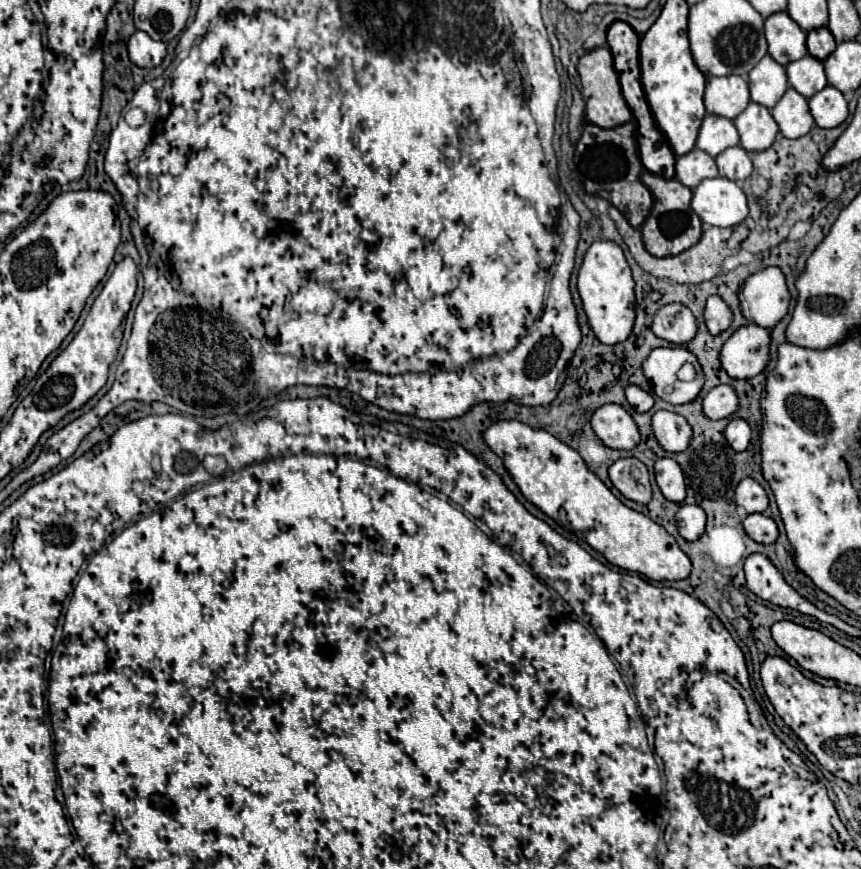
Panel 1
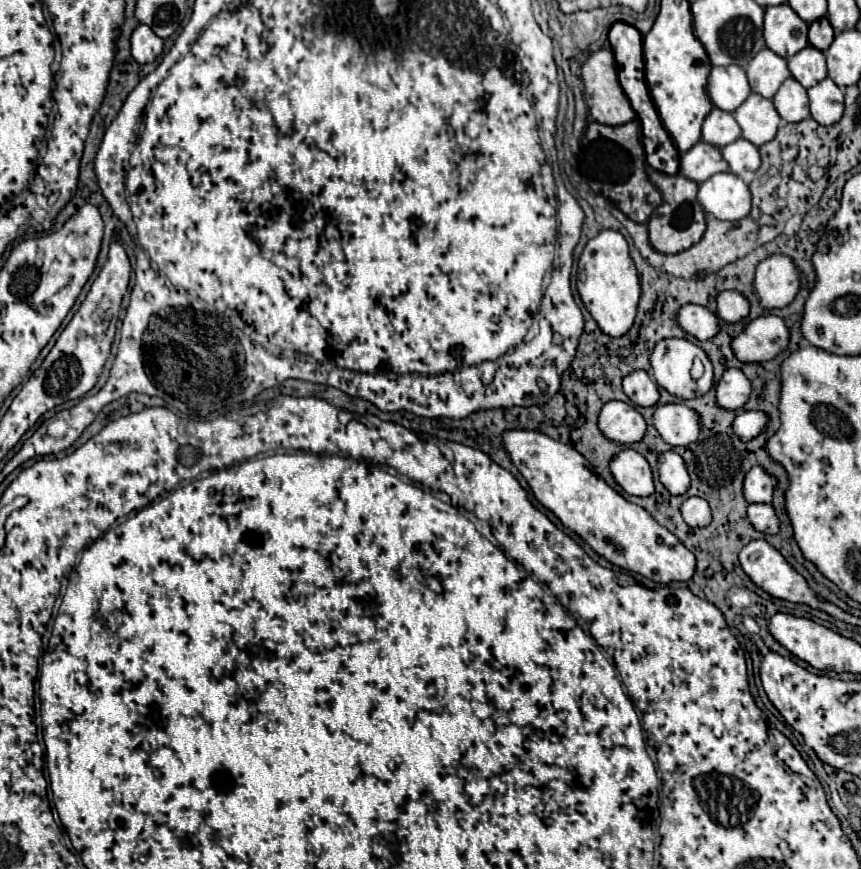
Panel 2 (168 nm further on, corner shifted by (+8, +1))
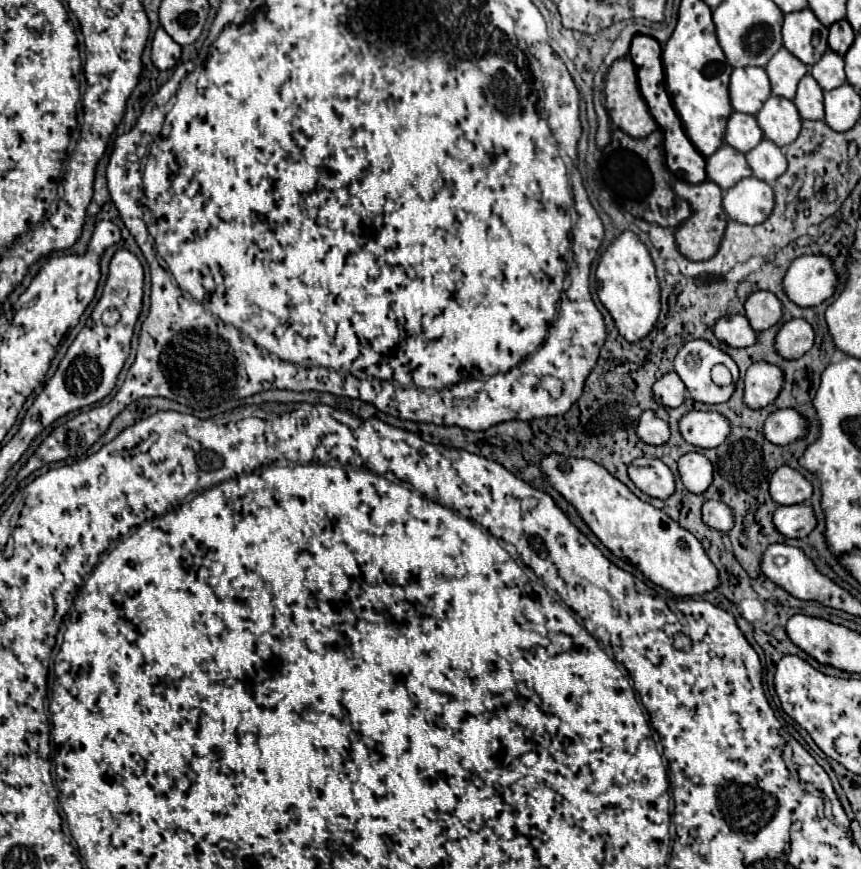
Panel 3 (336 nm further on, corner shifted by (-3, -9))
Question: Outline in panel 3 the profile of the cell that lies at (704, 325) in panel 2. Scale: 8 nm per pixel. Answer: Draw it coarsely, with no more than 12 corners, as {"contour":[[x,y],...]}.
{"contour":[[745,314],[719,318],[715,334],[733,348],[753,346],[757,332]]}

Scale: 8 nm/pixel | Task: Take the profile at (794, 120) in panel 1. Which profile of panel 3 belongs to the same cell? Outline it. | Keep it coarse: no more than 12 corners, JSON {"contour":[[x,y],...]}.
{"contour":[[811,74],[793,102],[803,120],[823,120],[823,88]]}

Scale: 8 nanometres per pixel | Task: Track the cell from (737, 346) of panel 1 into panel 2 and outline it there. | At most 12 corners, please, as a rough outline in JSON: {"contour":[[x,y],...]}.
{"contour":[[766,314],[732,338],[740,362],[766,362],[788,344],[782,318]]}

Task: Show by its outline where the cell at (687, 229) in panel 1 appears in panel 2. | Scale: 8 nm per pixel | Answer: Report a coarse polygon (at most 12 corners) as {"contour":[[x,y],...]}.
{"contour":[[652,172],[662,204],[648,218],[654,250],[678,254],[702,238],[698,184]]}

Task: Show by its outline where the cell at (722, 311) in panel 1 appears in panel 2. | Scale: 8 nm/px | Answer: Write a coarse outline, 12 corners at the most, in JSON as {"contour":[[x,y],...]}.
{"contour":[[734,290],[720,292],[716,314],[724,322],[748,316],[748,300]]}

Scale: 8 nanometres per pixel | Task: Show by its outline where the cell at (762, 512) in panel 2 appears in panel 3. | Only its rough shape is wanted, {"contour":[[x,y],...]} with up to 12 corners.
{"contour":[[811,504],[779,506],[773,522],[787,538],[817,526]]}

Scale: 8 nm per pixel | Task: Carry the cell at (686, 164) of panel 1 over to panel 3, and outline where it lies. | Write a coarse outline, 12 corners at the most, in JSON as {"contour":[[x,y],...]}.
{"contour":[[723,144],[707,158],[707,178],[723,190],[751,176],[745,154]]}

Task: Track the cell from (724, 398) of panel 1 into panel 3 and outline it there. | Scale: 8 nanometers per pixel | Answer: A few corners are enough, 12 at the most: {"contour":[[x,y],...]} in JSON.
{"contour":[[755,362],[745,374],[745,404],[763,408],[783,388],[783,370]]}

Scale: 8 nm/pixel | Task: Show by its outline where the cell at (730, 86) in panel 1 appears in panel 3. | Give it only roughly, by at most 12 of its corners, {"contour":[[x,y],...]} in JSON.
{"contour":[[735,68],[729,94],[735,112],[757,114],[771,96],[767,72]]}

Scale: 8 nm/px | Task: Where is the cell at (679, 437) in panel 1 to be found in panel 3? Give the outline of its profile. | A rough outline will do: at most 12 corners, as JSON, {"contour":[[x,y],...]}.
{"contour":[[689,412],[683,438],[699,448],[723,444],[731,422],[719,412]]}

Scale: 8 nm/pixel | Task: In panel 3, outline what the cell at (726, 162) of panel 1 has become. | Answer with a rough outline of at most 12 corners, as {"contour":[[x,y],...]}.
{"contour":[[767,138],[747,152],[753,176],[773,184],[787,170],[785,154]]}

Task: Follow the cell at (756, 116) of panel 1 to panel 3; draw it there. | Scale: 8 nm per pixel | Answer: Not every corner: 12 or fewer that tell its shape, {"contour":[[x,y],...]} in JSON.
{"contour":[[771,96],[757,122],[771,142],[789,146],[801,116],[789,98]]}

